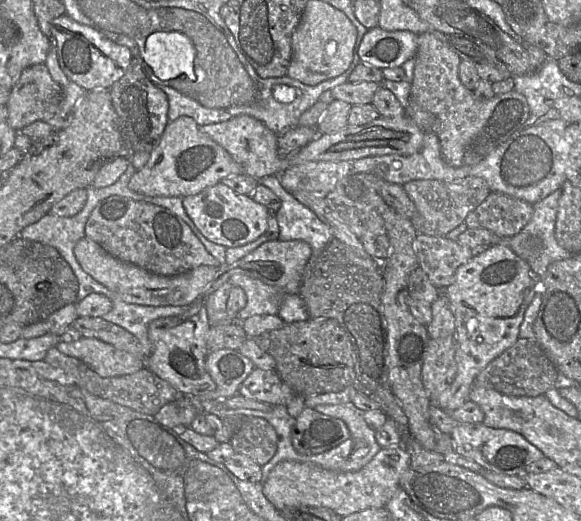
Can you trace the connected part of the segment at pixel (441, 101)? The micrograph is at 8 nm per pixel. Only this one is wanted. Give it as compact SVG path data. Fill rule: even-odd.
M430 32L419 34L417 44L410 97L437 118L436 136L443 160L453 167L476 165L527 121L530 116L527 100L514 89L488 100L478 100L459 79L461 59L457 54Z

